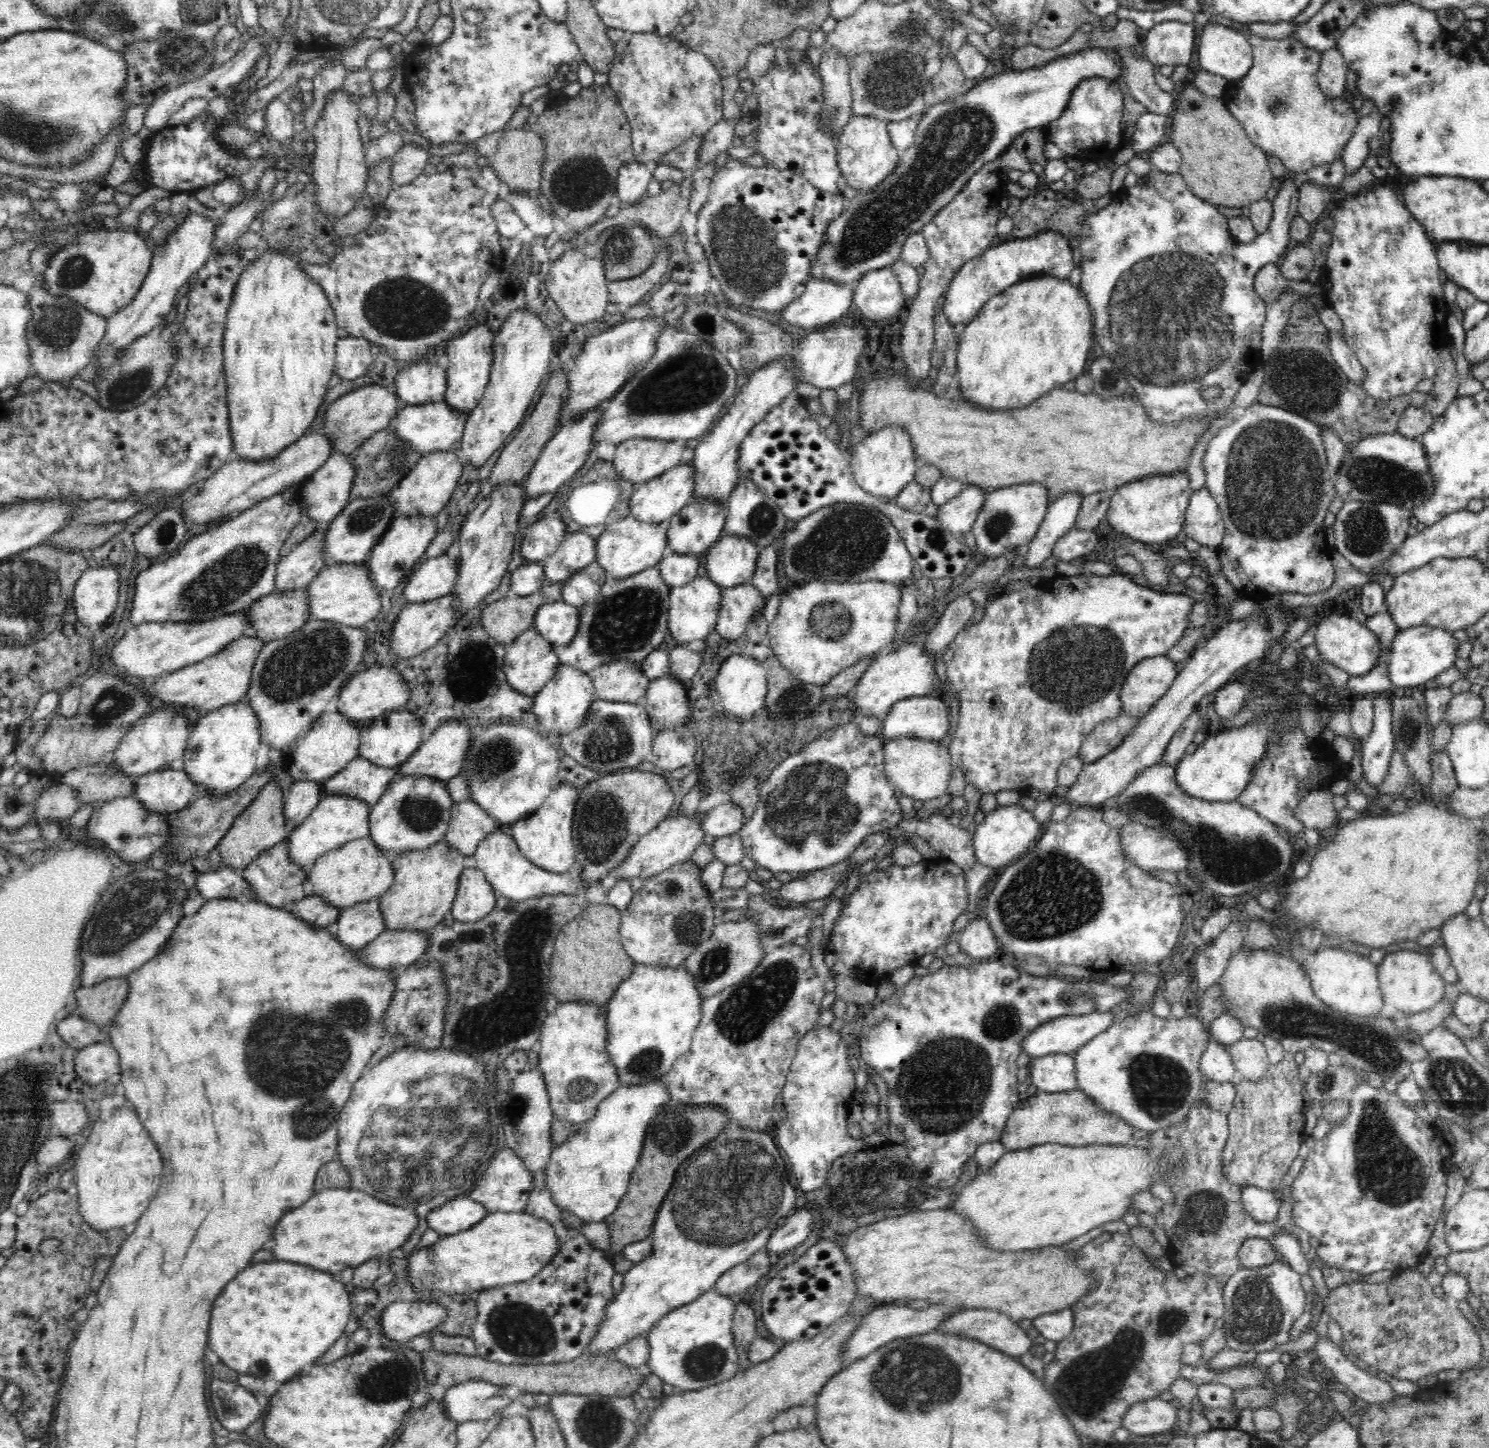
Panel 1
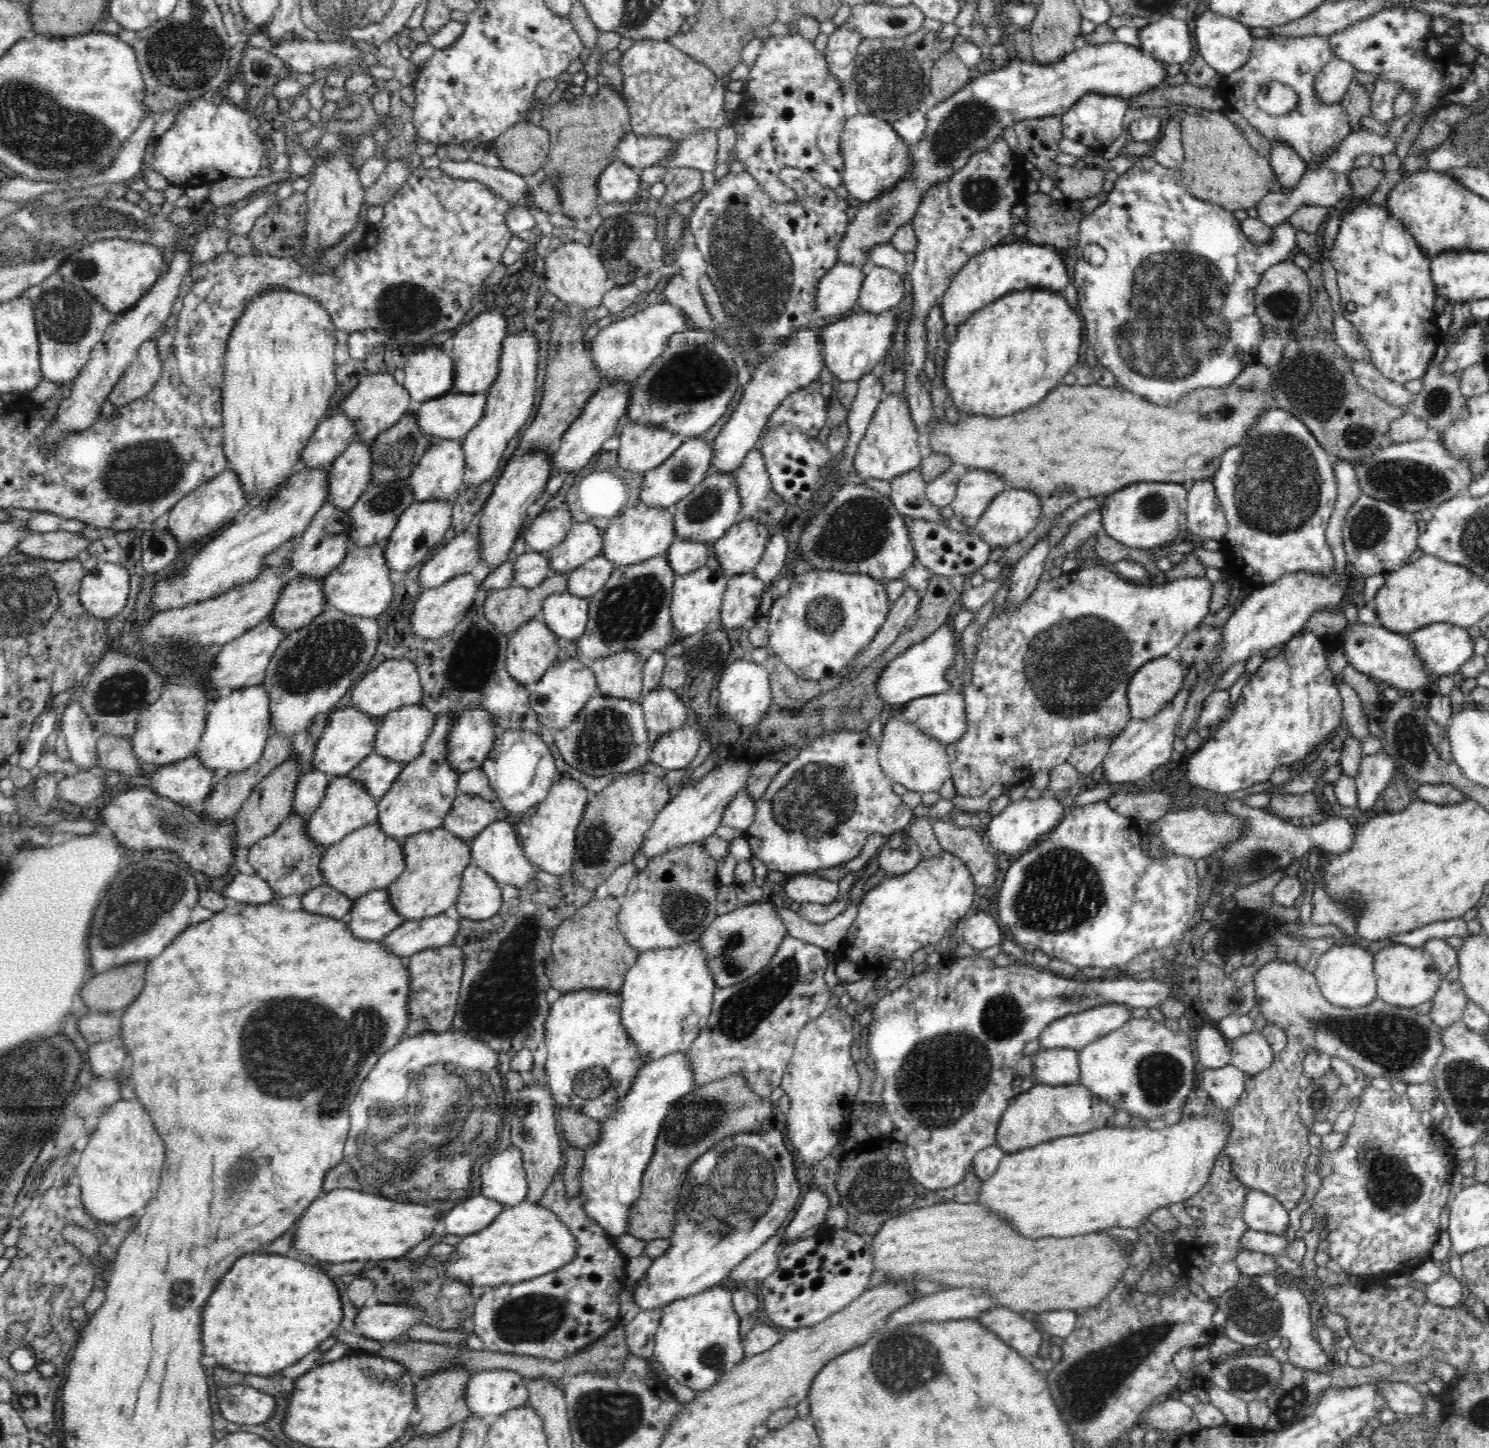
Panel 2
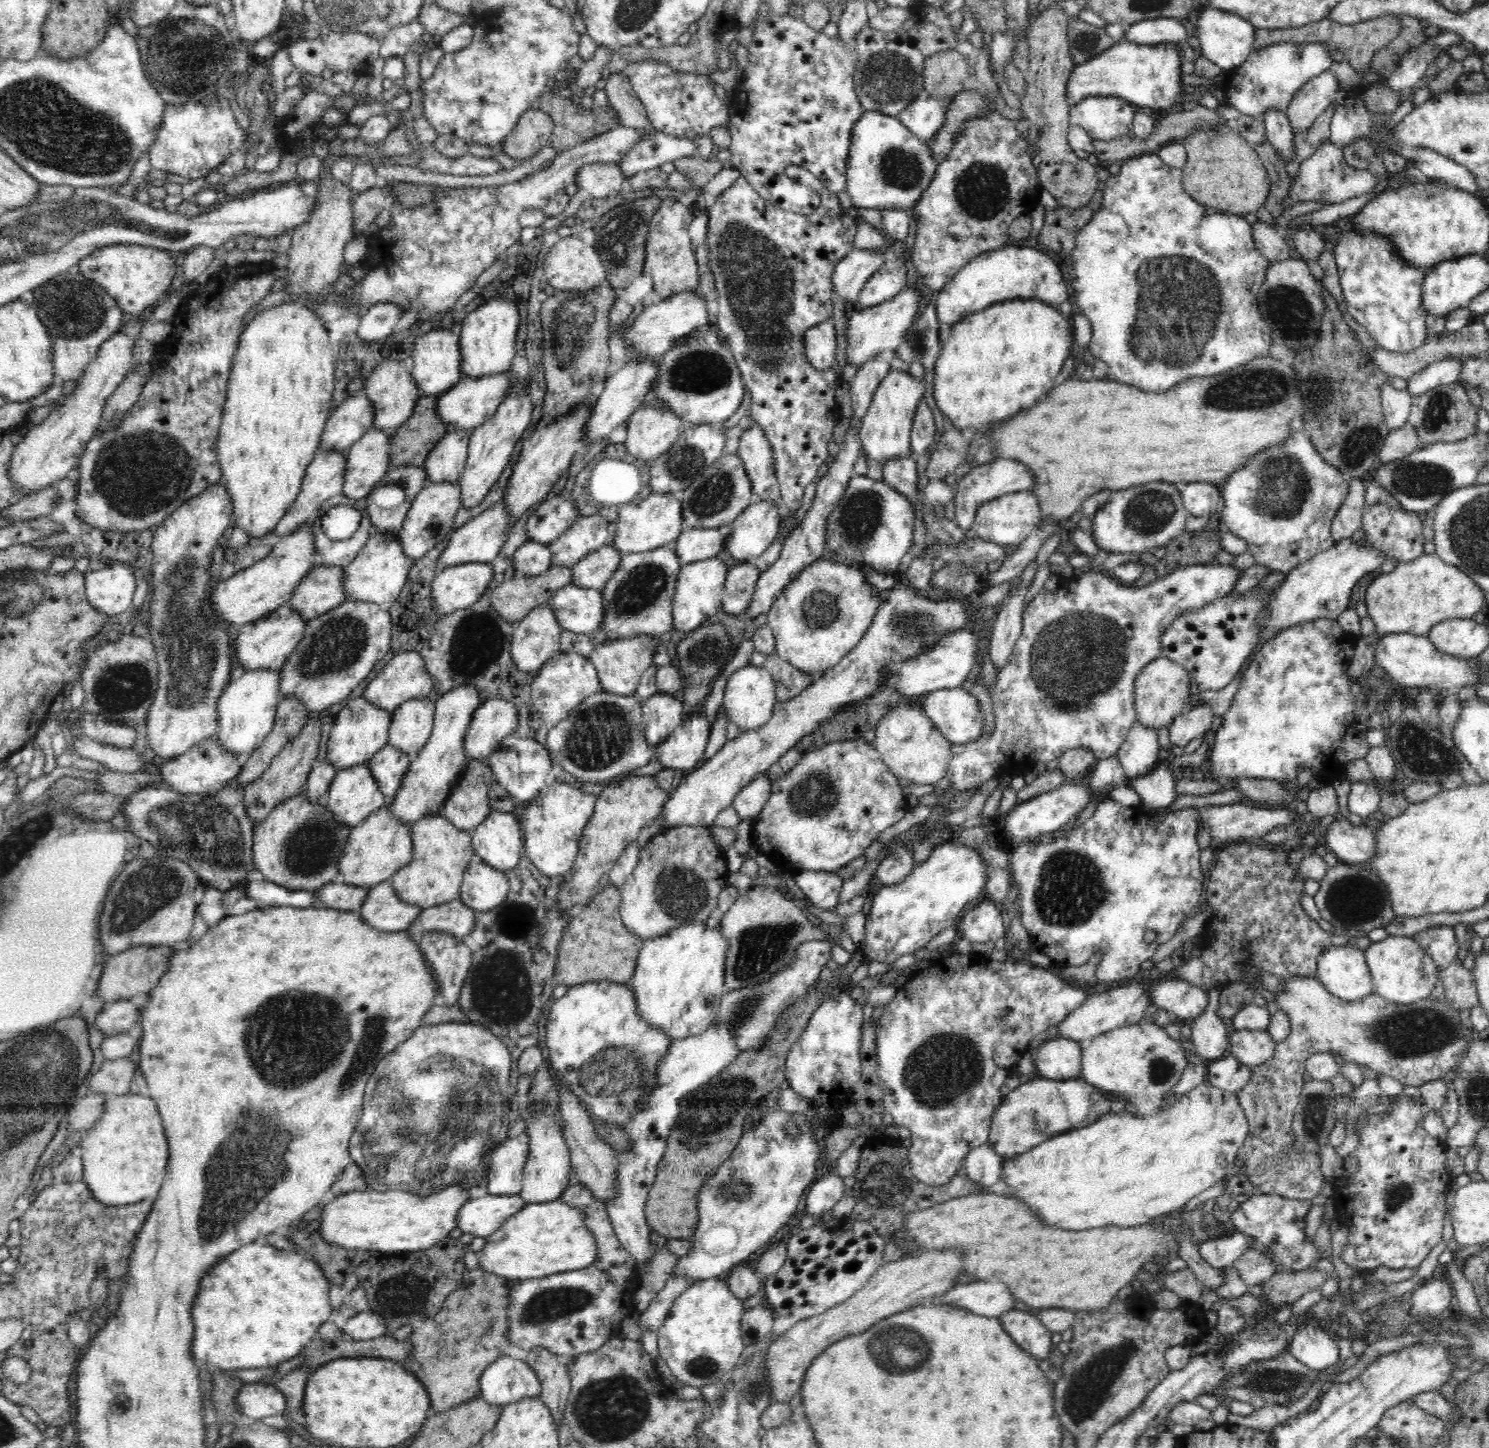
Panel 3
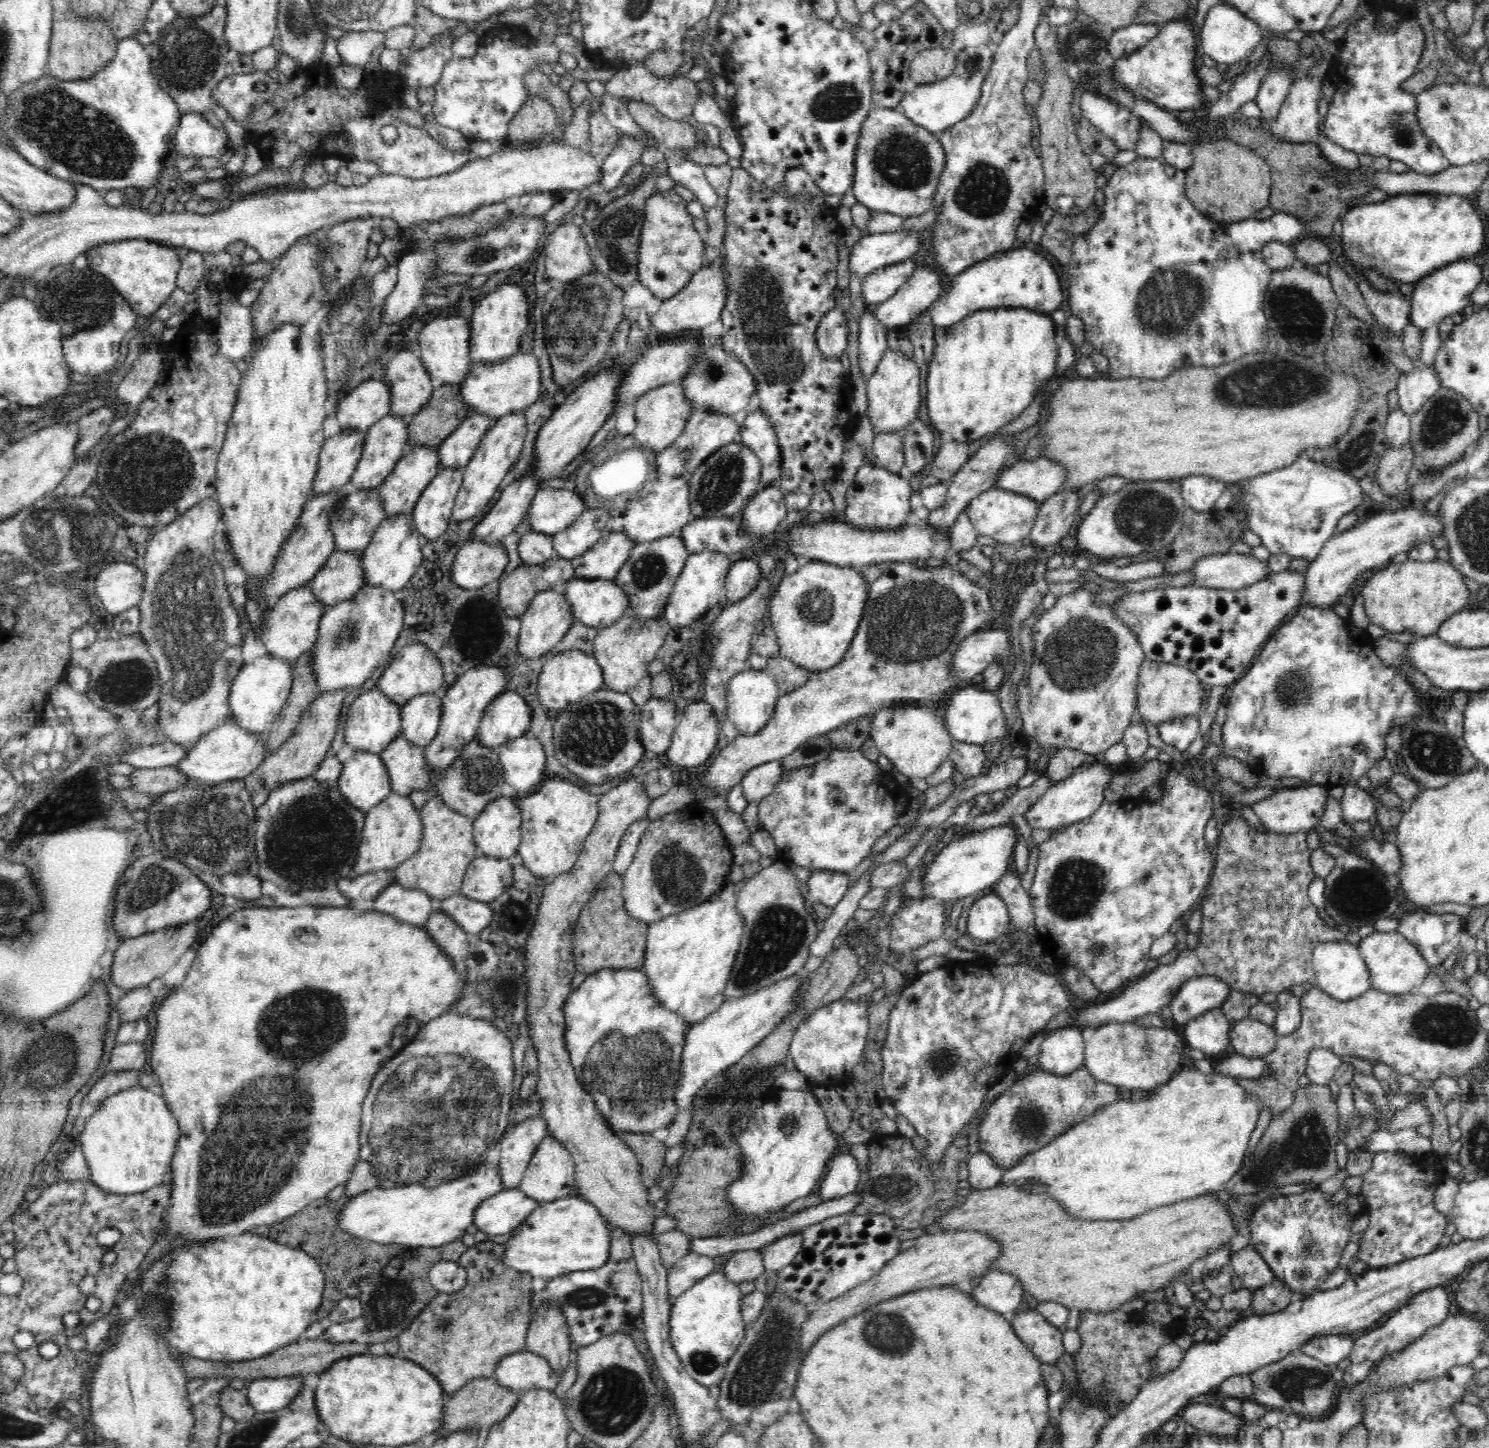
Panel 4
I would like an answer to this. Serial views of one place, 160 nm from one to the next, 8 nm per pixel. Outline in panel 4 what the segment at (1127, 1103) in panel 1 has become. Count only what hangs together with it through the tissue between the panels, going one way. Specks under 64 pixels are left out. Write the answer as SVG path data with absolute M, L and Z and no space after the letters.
M1110 1023L1091 1030L1085 1041L1083 1067L1100 1082L1152 1093L1181 1068L1183 1039L1168 1028L1144 1028L1136 1023Z

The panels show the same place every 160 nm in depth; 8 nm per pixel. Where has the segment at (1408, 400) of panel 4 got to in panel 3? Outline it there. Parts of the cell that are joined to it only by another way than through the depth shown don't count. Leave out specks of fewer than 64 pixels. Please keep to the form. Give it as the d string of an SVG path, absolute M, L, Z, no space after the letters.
M1444 358L1430 364L1427 368L1408 378L1407 392L1410 395L1420 396L1438 386L1446 386L1450 383L1458 383L1463 368L1463 360L1460 358Z

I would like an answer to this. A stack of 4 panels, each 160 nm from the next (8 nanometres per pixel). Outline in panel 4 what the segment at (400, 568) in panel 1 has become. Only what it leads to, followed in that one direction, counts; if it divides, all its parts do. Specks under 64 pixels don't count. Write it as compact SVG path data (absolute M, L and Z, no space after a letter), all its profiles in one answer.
M441 468L416 501L411 512L415 531L428 541L440 538L448 530L465 470Z

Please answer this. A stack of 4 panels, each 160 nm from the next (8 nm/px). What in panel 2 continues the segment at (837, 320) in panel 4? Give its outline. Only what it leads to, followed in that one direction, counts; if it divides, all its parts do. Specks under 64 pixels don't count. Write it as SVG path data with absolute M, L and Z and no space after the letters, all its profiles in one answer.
M807 328L794 332L782 350L770 354L766 360L753 365L749 381L739 394L740 402L736 410L721 426L721 430L713 440L711 471L730 474L736 471L743 464L746 455L757 446L770 415L791 393L796 393L799 389L817 381L824 366L826 365L824 365L822 334L815 334Z

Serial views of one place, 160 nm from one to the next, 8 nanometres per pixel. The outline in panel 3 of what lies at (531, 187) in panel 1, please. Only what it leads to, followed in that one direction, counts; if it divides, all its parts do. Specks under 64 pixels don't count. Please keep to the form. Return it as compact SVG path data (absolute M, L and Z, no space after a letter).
M534 106L520 117L516 127L502 141L502 152L514 160L534 158L549 145L554 126L552 117Z

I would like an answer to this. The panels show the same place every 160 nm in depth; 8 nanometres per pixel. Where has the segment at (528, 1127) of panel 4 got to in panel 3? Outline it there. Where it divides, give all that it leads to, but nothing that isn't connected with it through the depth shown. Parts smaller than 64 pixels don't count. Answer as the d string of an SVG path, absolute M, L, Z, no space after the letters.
M525 1131L515 1138L496 1143L489 1154L482 1156L489 1169L488 1192L512 1195L522 1190L523 1166L529 1153L529 1136Z

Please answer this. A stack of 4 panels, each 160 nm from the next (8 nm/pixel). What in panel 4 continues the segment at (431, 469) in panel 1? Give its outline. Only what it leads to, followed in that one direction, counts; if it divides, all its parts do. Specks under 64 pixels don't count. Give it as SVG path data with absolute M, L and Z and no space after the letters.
M471 412L437 447L441 468L465 468L496 419L496 416Z

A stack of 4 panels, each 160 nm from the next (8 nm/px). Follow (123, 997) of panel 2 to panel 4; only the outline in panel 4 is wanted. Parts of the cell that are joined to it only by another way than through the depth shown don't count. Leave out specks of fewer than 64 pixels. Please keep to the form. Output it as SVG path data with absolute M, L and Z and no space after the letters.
M198 919L190 920L186 924L178 924L172 928L162 928L156 932L148 932L137 938L121 941L121 945L113 954L113 963L110 980L118 986L123 997L132 988L147 986L154 980L166 974L188 948L197 942Z

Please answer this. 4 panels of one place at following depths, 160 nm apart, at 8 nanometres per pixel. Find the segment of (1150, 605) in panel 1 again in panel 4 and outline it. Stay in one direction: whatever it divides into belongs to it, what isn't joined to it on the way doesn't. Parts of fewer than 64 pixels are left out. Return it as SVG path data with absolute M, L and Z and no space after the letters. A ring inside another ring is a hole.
M1234 551L1201 558L1194 564L1191 570L1194 576L1194 580L1191 583L1192 586L1199 586L1200 588L1222 588L1226 590L1246 588L1270 576L1267 561L1260 561L1252 555L1242 555ZM1089 585L1057 598L1050 610L1035 618L1032 666L1016 686L1014 707L1022 724L1022 743L1032 738L1043 747L1071 748L1086 754L1111 750L1123 742L1124 731L1137 719L1137 682L1146 655L1132 627L1118 619L1115 606L1096 604L1096 589ZM953 740L953 749L949 754L956 772L963 774L965 779L980 776L984 770L986 753L982 745L975 745L966 742Z

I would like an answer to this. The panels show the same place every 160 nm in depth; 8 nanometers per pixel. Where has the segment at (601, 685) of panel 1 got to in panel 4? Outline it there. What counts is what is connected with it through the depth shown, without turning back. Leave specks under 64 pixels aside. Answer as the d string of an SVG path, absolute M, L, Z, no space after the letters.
M625 614L614 624L598 633L591 655L595 657L603 672L604 688L626 693L634 688L641 678L648 675L648 665L658 658L667 632L672 627L666 620L635 620Z

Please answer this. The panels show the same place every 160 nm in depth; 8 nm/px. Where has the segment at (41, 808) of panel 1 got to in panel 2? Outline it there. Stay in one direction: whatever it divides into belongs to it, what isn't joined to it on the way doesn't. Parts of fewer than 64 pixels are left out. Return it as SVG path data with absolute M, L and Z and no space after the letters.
M90 767L78 770L78 774L61 777L57 784L56 796L68 804L80 808L90 803L90 800L104 794L104 779L100 769Z

